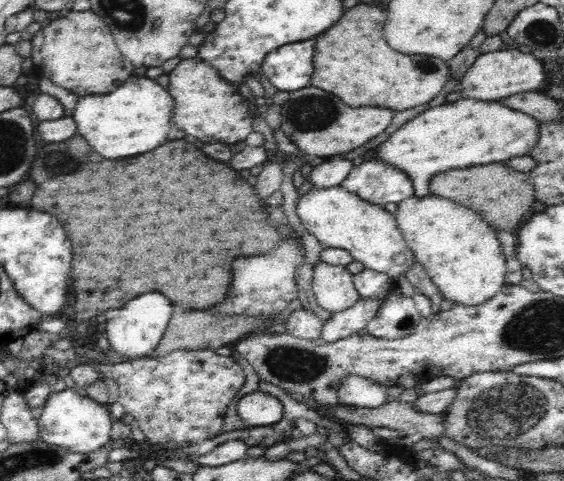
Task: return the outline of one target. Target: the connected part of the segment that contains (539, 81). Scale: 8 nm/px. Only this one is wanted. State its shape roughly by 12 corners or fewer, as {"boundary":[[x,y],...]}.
{"boundary":[[505,46],[462,78],[463,98],[500,102],[545,90],[534,55]]}

